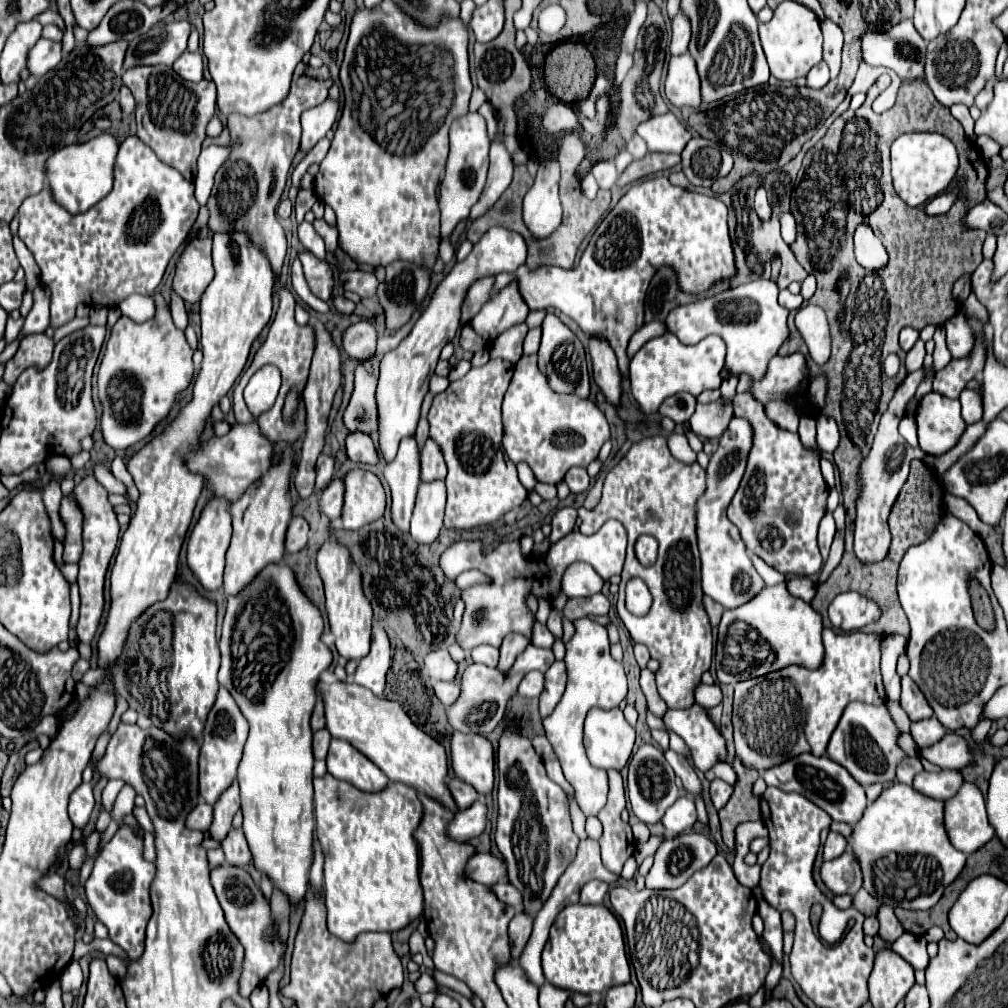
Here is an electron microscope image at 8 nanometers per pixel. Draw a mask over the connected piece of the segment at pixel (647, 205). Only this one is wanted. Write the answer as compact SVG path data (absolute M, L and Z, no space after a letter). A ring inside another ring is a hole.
M666 177L646 179L642 183L632 185L626 195L616 203L616 207L602 219L596 227L594 235L584 249L578 267L574 269L558 269L552 265L542 265L538 269L528 269L526 265L518 267L514 273L498 273L494 283L494 293L510 285L514 279L518 283L518 291L530 311L556 307L568 317L572 317L586 335L598 335L606 339L614 350L620 371L628 373L628 357L626 345L636 329L644 325L644 295L650 285L652 275L660 265L674 265L680 277L680 287L688 293L700 293L708 289L712 283L720 279L728 279L734 275L734 253L728 237L726 225L728 209L718 197L708 197L702 193L686 191L682 187L672 185Z

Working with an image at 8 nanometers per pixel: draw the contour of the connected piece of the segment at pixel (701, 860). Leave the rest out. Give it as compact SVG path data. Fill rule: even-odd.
M686 833L686 835L678 835L674 839L668 839L654 853L654 865L652 865L650 873L646 875L646 887L658 889L658 891L660 889L678 889L692 877L692 873L706 867L714 859L716 853L718 853L716 845L702 833Z

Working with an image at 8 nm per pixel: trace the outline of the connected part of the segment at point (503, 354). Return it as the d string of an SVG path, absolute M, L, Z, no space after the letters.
M522 323L522 325L514 325L510 327L508 331L504 331L500 337L496 337L488 351L490 351L490 357L496 359L506 359L506 361L518 361L522 357L522 341L526 337L526 331L528 327Z

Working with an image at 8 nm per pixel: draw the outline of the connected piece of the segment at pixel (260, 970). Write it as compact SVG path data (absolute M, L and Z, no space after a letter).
M222 865L218 869L212 869L210 873L212 879L212 887L216 891L216 897L224 909L226 915L226 923L230 927L230 931L238 937L238 941L244 947L244 963L242 973L240 973L240 981L238 981L238 993L242 997L250 997L250 993L262 983L262 979L266 979L266 975L278 967L280 957L284 955L284 947L278 943L278 939L274 941L264 941L264 929L272 923L270 919L270 905L264 901L260 889L256 887L256 883L252 881L252 877L246 873L246 869L230 869L230 865Z

